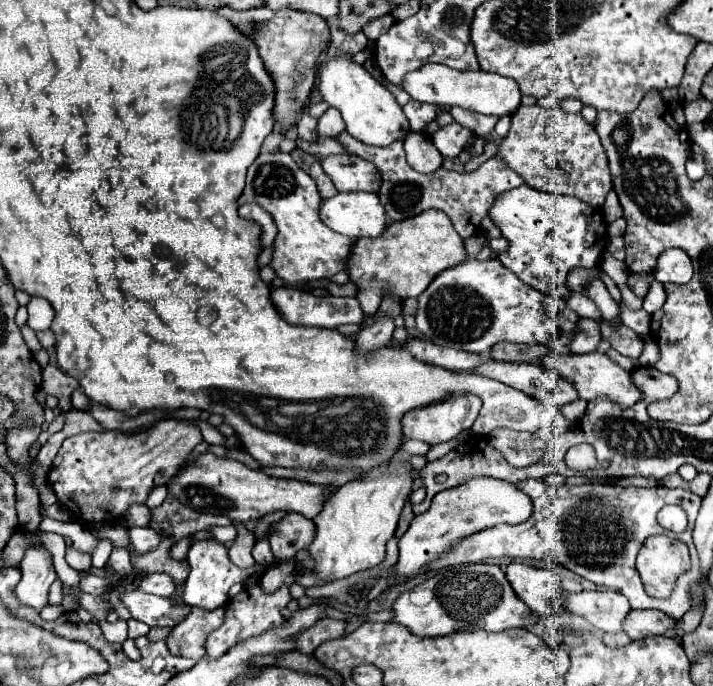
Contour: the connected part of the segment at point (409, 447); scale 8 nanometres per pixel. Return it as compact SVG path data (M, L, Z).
M405 439L405 441L403 441L403 451L405 451L405 455L427 455L429 449L431 449L429 445L425 445L425 443L421 443L421 441L415 441L415 439Z

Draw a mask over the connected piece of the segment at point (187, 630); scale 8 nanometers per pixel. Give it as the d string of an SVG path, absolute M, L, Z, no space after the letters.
M191 609L189 617L181 621L181 625L173 627L169 637L165 639L169 651L179 657L189 657L193 661L199 661L205 657L205 639L211 631L215 631L223 623L225 609L215 611L203 611L203 609Z

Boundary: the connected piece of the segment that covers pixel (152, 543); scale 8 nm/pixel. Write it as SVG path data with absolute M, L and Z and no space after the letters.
M129 527L129 539L131 545L137 549L137 553L147 553L149 549L159 545L161 535L149 527Z

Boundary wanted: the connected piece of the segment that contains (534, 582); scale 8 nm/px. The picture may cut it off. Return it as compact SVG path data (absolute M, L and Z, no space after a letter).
M509 563L505 575L521 601L537 613L539 617L549 617L555 613L551 599L561 589L559 577L551 569L531 567L525 563Z

